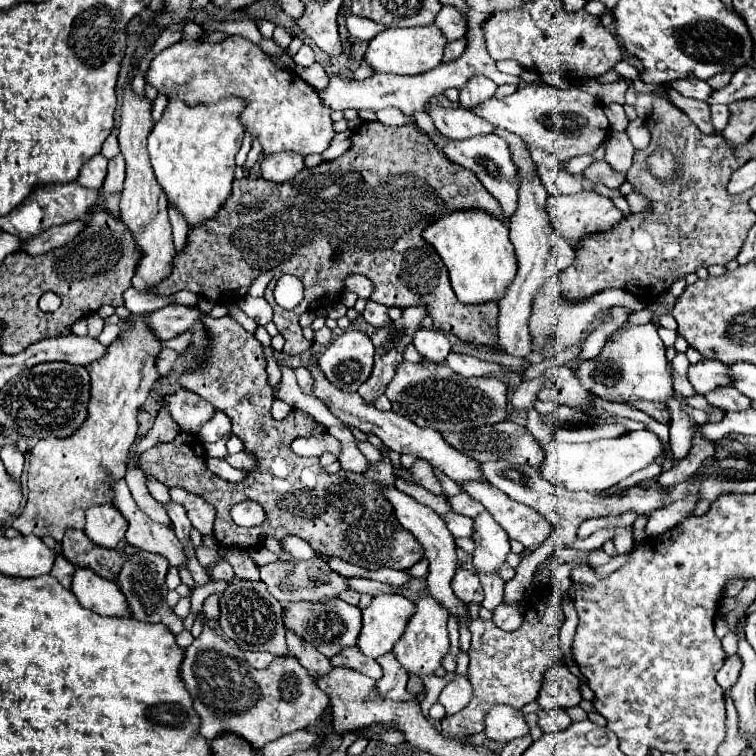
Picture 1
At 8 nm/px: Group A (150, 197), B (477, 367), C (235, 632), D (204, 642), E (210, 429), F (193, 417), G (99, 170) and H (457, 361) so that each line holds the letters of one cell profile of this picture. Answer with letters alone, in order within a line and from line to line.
A
B H
C
D
E
F
G

